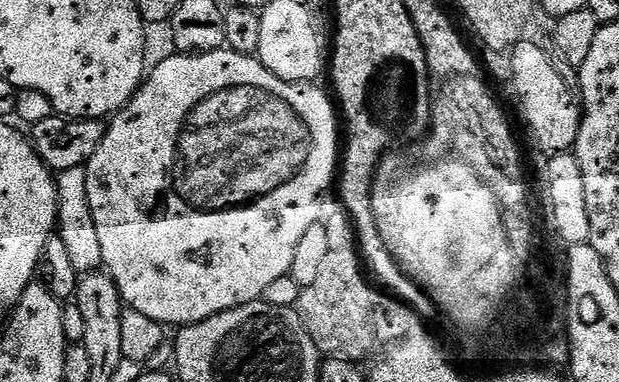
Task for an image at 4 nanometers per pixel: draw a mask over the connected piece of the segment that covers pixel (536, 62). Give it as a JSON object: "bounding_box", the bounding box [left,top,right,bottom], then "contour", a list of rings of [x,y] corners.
{"bounding_box":[510,40,582,155],"contour":[[[519,40],[513,46],[514,58],[510,69],[514,72],[514,93],[518,96],[518,105],[522,108],[522,117],[534,136],[534,141],[546,152],[546,155],[571,152],[580,131],[582,110],[576,102],[576,96],[568,91],[567,84],[560,79],[553,67],[551,54],[541,49],[534,41]]]}

